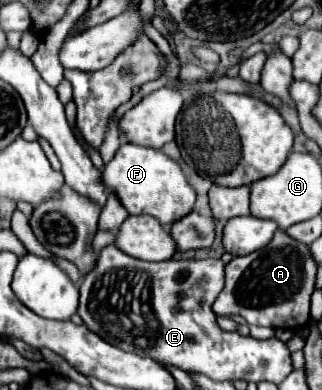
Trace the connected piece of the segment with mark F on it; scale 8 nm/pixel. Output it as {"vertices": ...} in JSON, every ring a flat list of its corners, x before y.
{"vertices":[[123,143,119,147,115,157,105,165,101,183,115,193,129,215,151,215,159,219,163,227,169,227,177,219,189,215,197,197,181,167,173,159,169,159,163,151,147,149,135,143]]}

